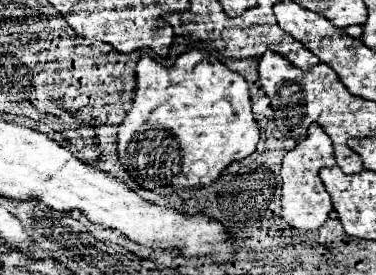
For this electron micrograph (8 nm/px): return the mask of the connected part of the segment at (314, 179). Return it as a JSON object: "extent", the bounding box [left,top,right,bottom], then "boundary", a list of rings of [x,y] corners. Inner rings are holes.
{"extent":[280,124,336,232],"boundary":[[[316,124],[310,126],[308,138],[304,142],[300,142],[294,150],[286,152],[280,171],[282,180],[282,212],[280,212],[280,216],[288,222],[290,228],[294,228],[298,232],[314,232],[328,220],[332,202],[330,202],[330,194],[326,192],[318,172],[320,172],[320,168],[334,166],[334,164],[336,164],[336,160],[334,160],[332,140],[328,140],[328,134],[324,134],[324,130]]]}

